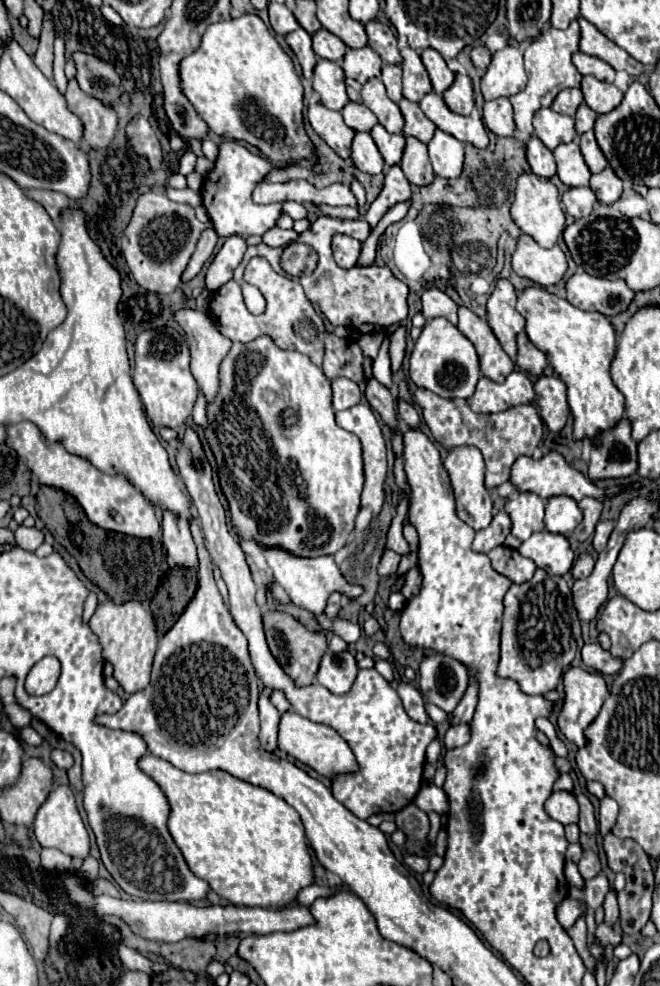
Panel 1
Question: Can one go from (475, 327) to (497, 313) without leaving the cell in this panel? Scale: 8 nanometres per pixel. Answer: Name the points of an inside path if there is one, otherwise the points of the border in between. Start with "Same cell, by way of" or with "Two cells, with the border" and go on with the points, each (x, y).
Two cells, with the border (486, 319), (491, 325), (492, 331), (500, 342), (502, 349), (510, 356), (510, 359), (515, 360)

